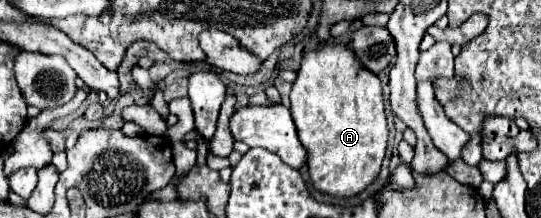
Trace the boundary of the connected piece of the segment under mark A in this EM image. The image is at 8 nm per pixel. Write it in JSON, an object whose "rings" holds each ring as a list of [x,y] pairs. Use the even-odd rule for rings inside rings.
{"rings":[[[326,42],[302,56],[290,92],[290,110],[302,146],[308,150],[308,170],[316,190],[334,196],[362,192],[380,172],[388,126],[378,74],[362,68],[348,44]]]}

